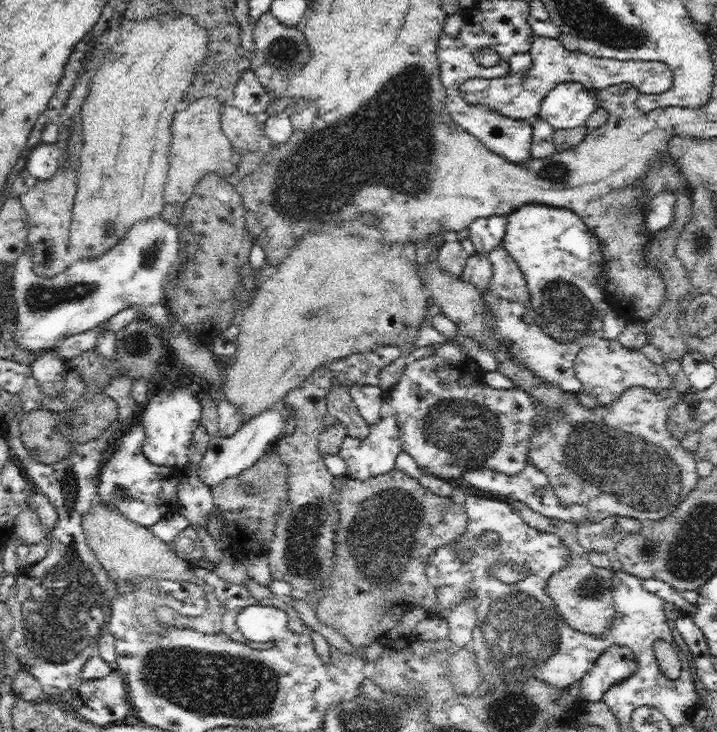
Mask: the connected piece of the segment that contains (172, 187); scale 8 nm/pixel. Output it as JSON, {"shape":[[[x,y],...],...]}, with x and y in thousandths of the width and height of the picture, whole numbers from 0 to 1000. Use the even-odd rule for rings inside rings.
{"shape":[[[285,131],[265,138],[257,150],[243,154],[236,235],[229,260],[230,280],[257,283],[273,251],[287,239],[303,238],[317,243],[331,235],[332,230],[322,217],[321,190],[314,186],[307,164],[312,142],[303,134]]]}

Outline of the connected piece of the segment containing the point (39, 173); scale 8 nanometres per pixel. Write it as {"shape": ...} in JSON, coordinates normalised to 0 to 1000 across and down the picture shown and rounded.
{"shape":[[[56,195],[42,206],[35,230],[52,247],[70,246],[84,227],[86,205],[81,195]]]}

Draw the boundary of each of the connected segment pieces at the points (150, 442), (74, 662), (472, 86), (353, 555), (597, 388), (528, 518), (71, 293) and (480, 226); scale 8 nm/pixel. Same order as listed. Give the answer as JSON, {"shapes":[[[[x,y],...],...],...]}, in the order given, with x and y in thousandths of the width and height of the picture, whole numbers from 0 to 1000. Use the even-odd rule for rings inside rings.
{"shapes":[[[[251,527],[245,533],[226,533],[209,542],[199,563],[197,579],[201,581],[198,616],[204,626],[220,637],[254,639],[261,635],[262,617],[268,608],[271,587],[280,581],[282,553],[271,533]]],[[[172,512],[169,515],[160,515],[158,519],[155,519],[151,523],[151,527],[148,527],[145,533],[145,537],[148,540],[153,541],[159,548],[162,548],[162,552],[165,553],[165,572],[162,579],[155,581],[149,585],[149,587],[139,596],[138,598],[131,598],[131,601],[124,601],[124,604],[116,605],[114,608],[109,605],[102,605],[100,613],[96,623],[92,623],[91,626],[86,626],[86,628],[81,628],[77,634],[61,634],[60,631],[56,631],[54,628],[50,628],[49,626],[45,626],[42,623],[42,619],[39,619],[39,615],[32,609],[32,605],[29,602],[28,596],[28,587],[25,587],[25,583],[22,578],[20,577],[13,586],[10,586],[7,590],[4,590],[3,596],[10,602],[10,607],[13,608],[13,612],[20,617],[20,620],[24,623],[24,633],[31,639],[31,642],[36,646],[36,650],[43,656],[46,660],[46,664],[61,678],[67,679],[67,683],[74,689],[74,693],[78,695],[78,702],[81,704],[81,708],[78,708],[78,719],[73,721],[73,727],[70,730],[66,730],[66,738],[61,740],[66,745],[67,749],[67,757],[56,765],[56,768],[47,769],[45,773],[32,775],[31,780],[25,783],[21,801],[15,803],[13,816],[8,820],[10,831],[15,835],[15,840],[18,842],[18,859],[15,861],[13,866],[13,872],[10,873],[10,877],[7,878],[11,884],[11,888],[14,888],[14,892],[17,895],[21,895],[25,899],[25,903],[28,903],[29,914],[36,915],[39,919],[43,919],[52,929],[56,932],[56,936],[60,940],[60,945],[64,948],[89,948],[89,945],[95,945],[98,941],[103,941],[105,937],[109,937],[112,934],[112,921],[116,915],[116,908],[131,896],[132,892],[137,891],[137,880],[139,876],[141,866],[144,863],[144,859],[149,855],[149,850],[152,848],[152,844],[155,843],[155,814],[153,814],[153,803],[156,801],[156,796],[153,794],[152,787],[149,786],[149,781],[145,779],[145,775],[137,768],[137,764],[131,760],[131,755],[128,754],[128,750],[123,746],[123,742],[120,742],[120,734],[117,734],[117,725],[114,721],[114,705],[126,697],[126,694],[131,690],[132,683],[135,682],[135,669],[138,663],[138,648],[141,643],[142,634],[139,633],[139,623],[149,612],[149,598],[153,593],[159,592],[159,587],[163,585],[165,578],[167,578],[174,571],[181,571],[185,567],[185,559],[190,552],[188,546],[183,542],[183,533],[184,533],[184,525],[187,522],[184,514]]],[[[748,49],[738,72],[741,74],[741,92],[728,100],[709,100],[706,104],[685,107],[657,107],[650,109],[642,117],[642,130],[658,143],[672,143],[681,146],[703,158],[711,161],[729,161],[731,164],[743,164],[753,153],[753,142],[759,134],[774,117],[795,111],[808,112],[819,122],[841,122],[858,115],[879,113],[883,115],[895,128],[921,128],[929,126],[939,113],[939,98],[921,83],[866,83],[849,79],[837,79],[823,77],[809,68],[792,70],[777,52]]],[[[547,641],[513,656],[502,657],[478,650],[470,691],[473,713],[467,723],[463,784],[457,803],[441,806],[439,843],[483,870],[494,884],[516,883],[540,861],[550,858],[562,842],[580,829],[607,836],[609,809],[596,791],[591,776],[604,751],[619,743],[630,743],[651,723],[653,704],[649,693],[636,689],[629,679],[614,679],[591,665],[580,653],[561,642]]],[[[821,463],[803,485],[799,504],[812,523],[812,534],[831,542],[837,553],[854,552],[880,527],[898,527],[919,534],[934,529],[939,522],[926,499],[907,493],[893,477],[870,474],[862,463]]],[[[709,678],[709,689],[717,691],[722,705],[738,719],[752,725],[770,727],[777,730],[794,749],[795,762],[792,768],[775,780],[762,798],[762,811],[767,813],[775,824],[775,832],[792,855],[809,865],[820,867],[842,866],[851,861],[851,852],[856,847],[855,821],[855,783],[856,776],[841,777],[828,773],[821,764],[821,750],[816,749],[805,734],[805,714],[789,713],[775,708],[764,708],[745,699],[735,689],[724,683],[714,683]]],[[[223,294],[192,302],[162,336],[137,352],[113,352],[70,380],[49,373],[42,355],[45,346],[38,336],[18,361],[17,395],[25,425],[21,466],[28,475],[49,482],[79,475],[82,466],[92,459],[126,451],[170,423],[188,421],[225,448],[236,482],[250,500],[266,508],[273,522],[287,523],[296,533],[304,530],[312,522],[307,493],[298,490],[287,474],[266,464],[261,455],[241,454],[236,440],[237,428],[229,415],[229,388],[238,363],[250,352],[250,344],[251,309],[234,306]]],[[[675,295],[656,306],[656,324],[662,344],[683,344],[702,332],[709,309],[709,296]]]]}

